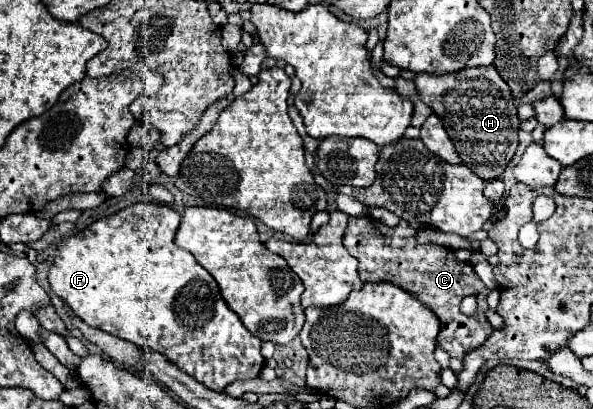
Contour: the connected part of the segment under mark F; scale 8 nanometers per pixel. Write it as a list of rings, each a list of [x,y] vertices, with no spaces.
[[[135,203],[135,205],[123,209],[123,211],[115,213],[115,215],[103,217],[103,219],[91,223],[89,227],[85,227],[81,233],[71,235],[71,237],[63,239],[63,241],[57,245],[57,251],[55,251],[53,265],[51,265],[51,269],[49,269],[47,281],[49,281],[51,289],[55,291],[55,295],[59,295],[59,297],[71,307],[71,311],[73,311],[77,317],[81,317],[87,325],[91,325],[91,327],[95,327],[95,329],[101,329],[101,331],[107,331],[107,333],[111,333],[111,335],[115,335],[115,337],[119,337],[119,339],[125,339],[125,341],[129,341],[129,343],[133,343],[133,345],[137,345],[137,347],[141,347],[141,349],[149,349],[149,351],[163,353],[171,363],[179,365],[181,371],[185,371],[187,375],[195,377],[195,381],[203,383],[203,385],[205,385],[207,389],[211,389],[211,391],[223,393],[225,387],[227,387],[229,383],[237,381],[237,379],[255,379],[255,377],[259,377],[259,373],[261,373],[261,369],[263,369],[263,365],[265,365],[265,359],[263,359],[263,355],[261,355],[261,351],[259,351],[259,349],[261,349],[261,339],[257,339],[255,335],[251,335],[251,333],[245,329],[245,325],[241,323],[241,319],[227,307],[227,303],[223,301],[223,297],[221,297],[221,293],[219,293],[219,287],[217,287],[215,279],[197,263],[197,259],[195,259],[189,251],[185,251],[185,249],[181,249],[181,247],[175,245],[173,237],[175,237],[175,231],[177,231],[179,223],[181,223],[181,215],[179,215],[175,209],[171,209],[171,207],[163,205],[163,203]]]

